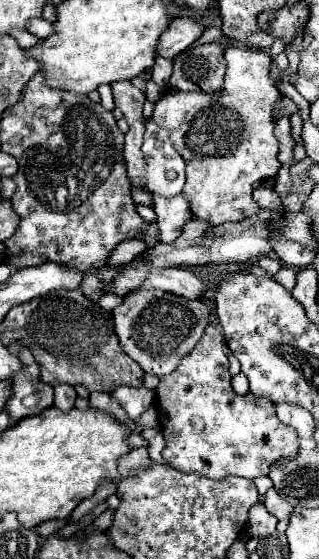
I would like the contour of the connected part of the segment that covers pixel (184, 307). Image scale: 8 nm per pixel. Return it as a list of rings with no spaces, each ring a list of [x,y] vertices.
[[[131,291],[125,301],[113,309],[115,319],[115,333],[121,341],[123,351],[137,361],[141,367],[177,367],[179,361],[197,345],[201,339],[207,323],[209,323],[209,309],[199,299],[183,299],[175,297],[165,291]]]

